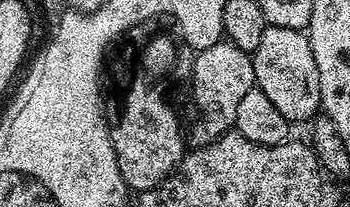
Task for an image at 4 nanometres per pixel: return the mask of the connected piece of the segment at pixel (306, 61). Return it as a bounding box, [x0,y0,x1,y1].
[250,24,321,123]

